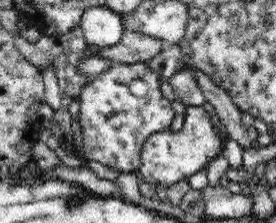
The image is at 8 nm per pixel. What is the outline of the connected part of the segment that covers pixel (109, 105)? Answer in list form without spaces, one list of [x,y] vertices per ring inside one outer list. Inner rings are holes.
[[[148,63],[116,64],[97,79],[90,80],[79,95],[79,120],[83,128],[83,151],[79,152],[85,152],[91,161],[98,161],[111,169],[122,172],[138,170],[144,141],[155,132],[169,130],[172,115],[170,101],[161,93],[161,84],[165,80]],[[131,77],[145,79],[149,85],[147,97],[135,99],[129,93],[127,81]]]

